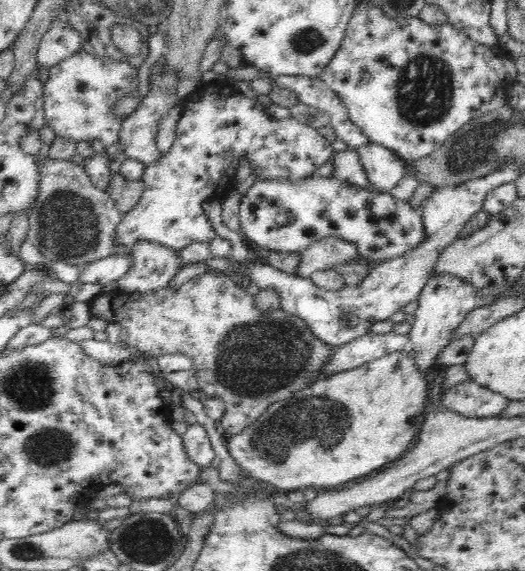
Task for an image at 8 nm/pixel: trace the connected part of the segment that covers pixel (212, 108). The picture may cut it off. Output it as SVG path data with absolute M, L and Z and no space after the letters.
M207 78L203 79L198 85L197 89L188 97L188 102L186 103L186 107L176 127L175 143L171 145L169 151L167 151L165 155L161 155L161 157L159 157L159 161L157 161L157 163L151 163L151 165L147 165L145 167L145 171L143 171L142 177L142 182L144 183L144 191L141 200L127 213L122 214L121 221L118 223L117 229L115 230L114 243L116 244L113 245L114 247L117 247L117 245L124 245L124 247L131 248L133 247L133 243L137 243L137 241L154 241L154 243L164 245L169 249L180 250L184 247L187 247L187 245L191 245L191 243L199 241L210 242L211 239L216 236L216 234L209 220L207 220L207 216L205 216L205 212L203 212L201 205L203 203L210 203L215 200L221 201L224 197L227 197L227 195L234 188L234 177L235 173L237 173L237 168L239 167L239 159L241 159L241 157L246 157L248 159L251 165L251 174L256 175L257 180L261 178L269 178L288 182L289 180L293 179L306 179L307 176L313 176L313 174L317 172L317 169L319 169L321 165L327 163L329 159L332 159L332 156L335 153L333 146L331 146L332 143L326 137L323 137L315 128L309 127L309 125L301 123L291 116L289 118L273 120L273 118L271 118L267 113L266 106L261 104L261 102L258 100L246 97L234 86L227 85L226 82L219 82L217 80L212 81L208 80Z

